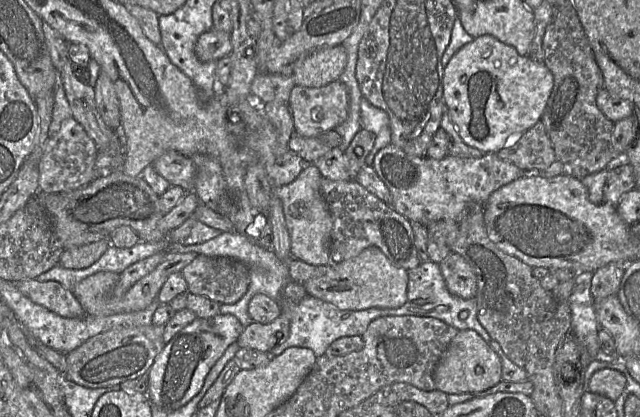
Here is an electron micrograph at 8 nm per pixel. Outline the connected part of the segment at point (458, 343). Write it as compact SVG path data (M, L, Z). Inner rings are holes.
M460 330L452 339L434 369L436 390L448 395L477 393L502 381L502 365L499 356L474 330Z

